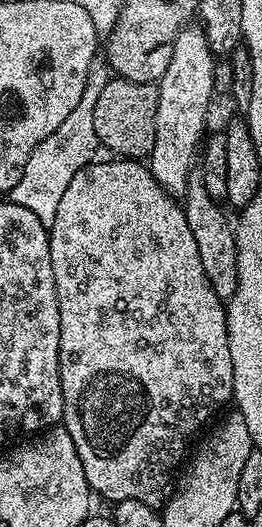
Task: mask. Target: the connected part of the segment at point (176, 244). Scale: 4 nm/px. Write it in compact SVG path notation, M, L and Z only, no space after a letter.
M129 158L106 159L110 160L99 159L97 162L85 164L76 174L76 178L68 182L68 190L64 190L63 196L60 197L56 218L52 218L52 226L48 230L52 274L60 306L60 386L64 398L61 423L68 430L68 434L72 434L72 442L76 442L76 454L80 454L84 474L95 497L103 496L104 499L110 500L109 502L135 500L161 509L168 499L167 492L172 484L170 471L174 467L177 469L187 455L186 443L197 434L198 427L217 408L225 409L225 404L231 403L234 394L226 304L218 297L216 290L212 290L208 274L204 274L204 265L200 263L200 250L196 250L196 238L192 238L192 230L188 230L188 218L181 203L162 189L160 182L156 182L145 163Z

